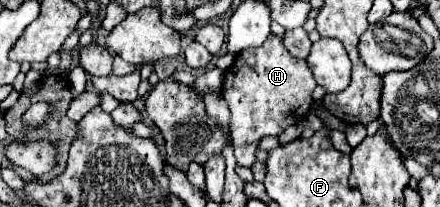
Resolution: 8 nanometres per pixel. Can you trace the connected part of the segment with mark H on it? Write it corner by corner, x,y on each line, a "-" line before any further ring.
270,33
264,45
256,49
244,49
236,55
222,85
222,97
230,107
230,137
238,165
250,167
256,157
256,143
264,135
278,135
288,125
294,125
312,107
312,91
316,81
304,59
292,57
282,39

